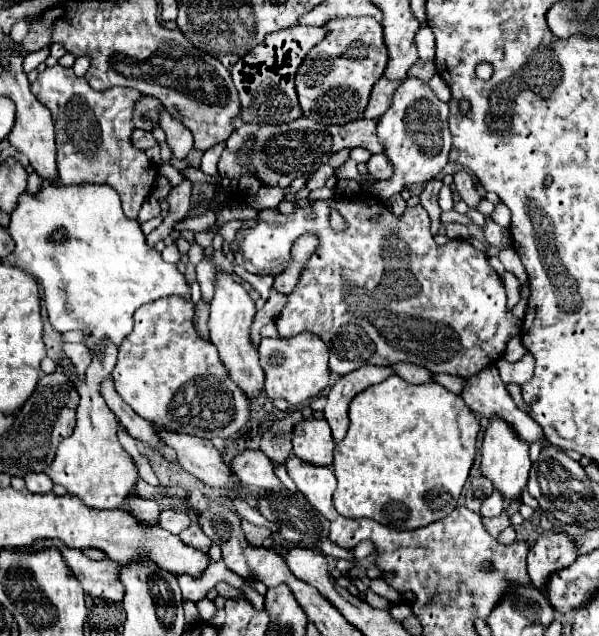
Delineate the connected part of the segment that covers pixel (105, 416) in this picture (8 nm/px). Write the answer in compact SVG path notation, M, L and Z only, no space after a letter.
M111 342L105 346L103 356L93 354L93 362L87 368L85 382L77 388L81 394L81 402L77 408L77 424L71 436L67 436L53 458L53 462L47 466L45 474L67 488L69 494L79 496L87 506L91 508L121 508L127 498L131 496L131 490L135 490L135 484L139 480L137 466L133 458L123 450L123 446L117 440L117 418L111 414L109 406L99 394L99 384L111 374L117 362L117 346L111 346Z

